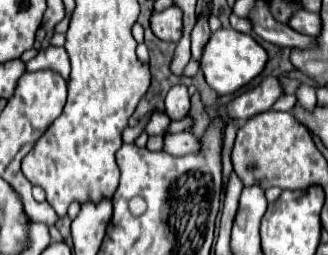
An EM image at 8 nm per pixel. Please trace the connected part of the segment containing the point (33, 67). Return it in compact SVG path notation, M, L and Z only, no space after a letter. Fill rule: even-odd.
M49 47L45 51L39 51L35 61L27 63L27 71L41 71L51 69L59 73L63 79L69 77L69 57L63 47Z

